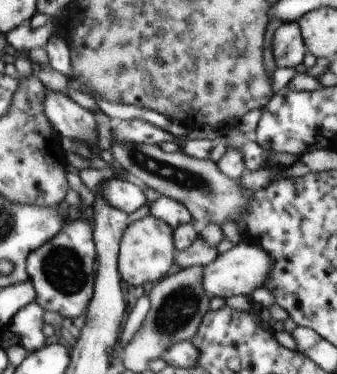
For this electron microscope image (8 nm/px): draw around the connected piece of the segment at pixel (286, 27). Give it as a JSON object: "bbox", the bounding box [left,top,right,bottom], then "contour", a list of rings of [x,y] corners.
{"bbox":[271,22,306,68],"contour":[[[284,22],[275,31],[271,50],[277,68],[293,68],[302,64],[306,47],[298,22]]]}

